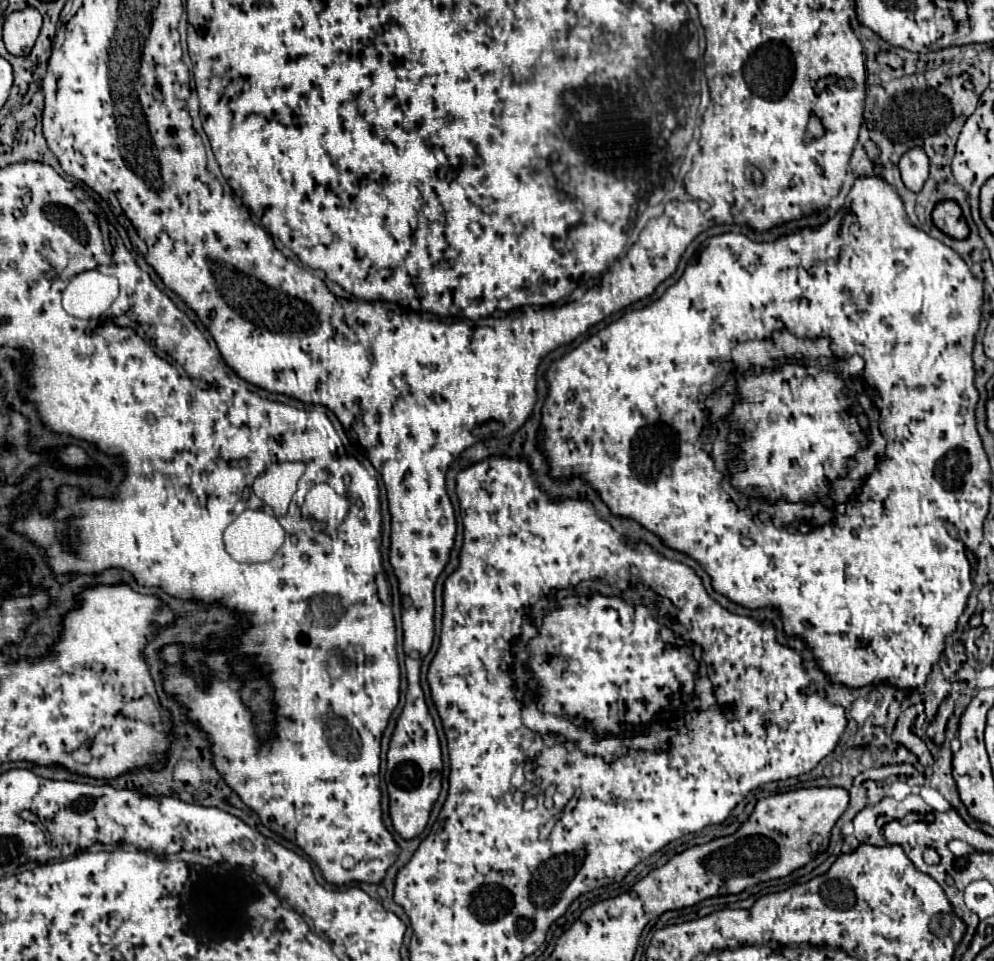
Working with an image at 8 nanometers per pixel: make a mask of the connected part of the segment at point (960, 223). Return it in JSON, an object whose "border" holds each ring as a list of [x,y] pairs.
{"border":[[[939,202],[933,210],[933,224],[947,236],[951,238],[957,238],[957,240],[963,240],[967,238],[969,234],[969,228],[967,228],[967,222],[963,218],[963,212],[961,208],[957,206],[957,202]]]}

